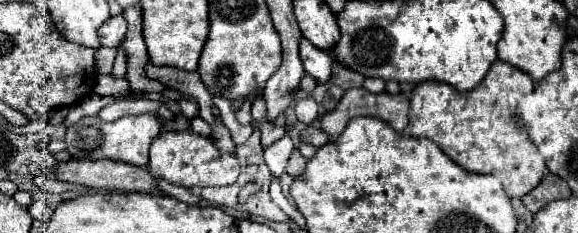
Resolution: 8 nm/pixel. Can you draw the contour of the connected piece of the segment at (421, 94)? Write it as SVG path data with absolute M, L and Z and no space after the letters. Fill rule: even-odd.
M500 59L492 63L484 81L468 93L458 93L440 81L424 81L410 95L410 125L406 131L412 137L432 139L466 171L498 177L510 197L524 197L546 173L546 163L518 117L520 101L532 91L532 77Z

